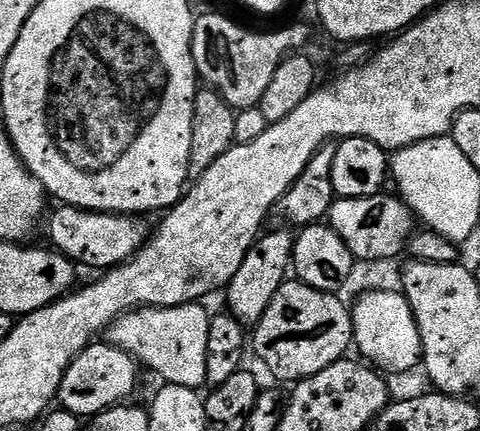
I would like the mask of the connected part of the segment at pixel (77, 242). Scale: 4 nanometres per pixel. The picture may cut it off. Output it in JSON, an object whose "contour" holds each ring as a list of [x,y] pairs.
{"contour":[[[58,204],[56,208],[44,222],[45,233],[50,241],[48,244],[78,266],[86,265],[96,271],[108,271],[136,255],[147,240],[147,229],[145,233],[145,225],[141,222],[144,220],[136,216],[96,213],[90,209],[76,209],[73,205]]]}

